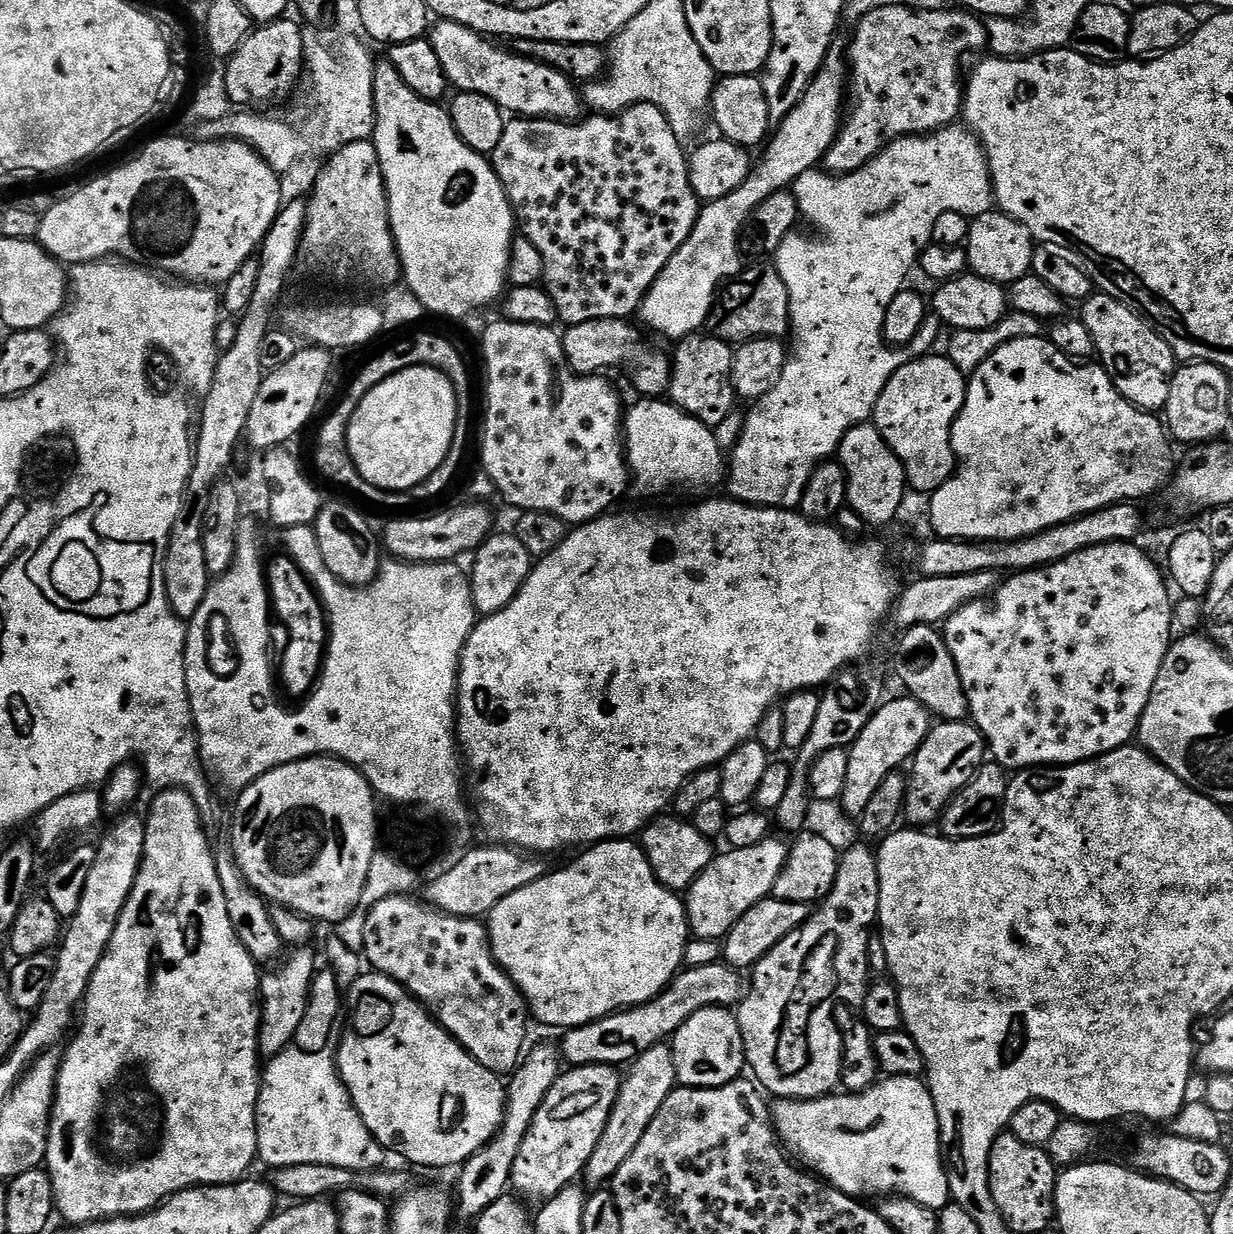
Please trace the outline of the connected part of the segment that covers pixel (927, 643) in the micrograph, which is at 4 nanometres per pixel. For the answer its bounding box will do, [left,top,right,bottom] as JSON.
[896,624,969,721]

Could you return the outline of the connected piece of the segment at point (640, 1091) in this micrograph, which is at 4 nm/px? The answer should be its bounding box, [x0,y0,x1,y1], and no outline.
[582,1043,678,1186]

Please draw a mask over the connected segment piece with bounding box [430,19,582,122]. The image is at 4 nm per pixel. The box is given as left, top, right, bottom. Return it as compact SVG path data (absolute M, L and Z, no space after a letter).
M437 19L430 28L430 41L445 71L447 83L453 89L456 87L457 93L482 94L493 100L501 112L516 118L572 122L581 115L581 93L565 72L533 60L531 56L518 56L509 49L507 52L489 37L481 36L453 20Z

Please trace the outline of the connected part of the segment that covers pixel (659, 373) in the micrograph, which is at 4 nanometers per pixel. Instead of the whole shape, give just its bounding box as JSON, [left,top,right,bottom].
[562,320,672,397]

